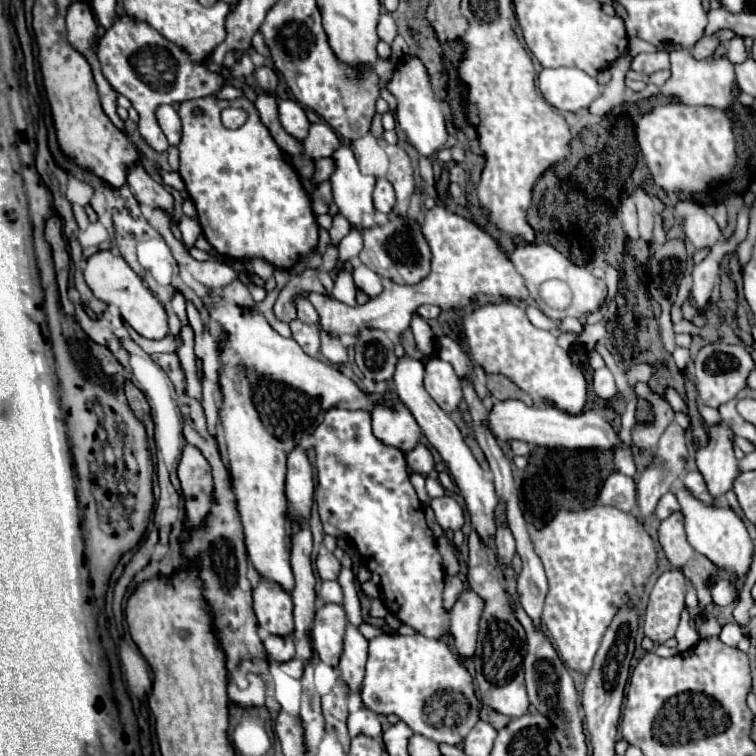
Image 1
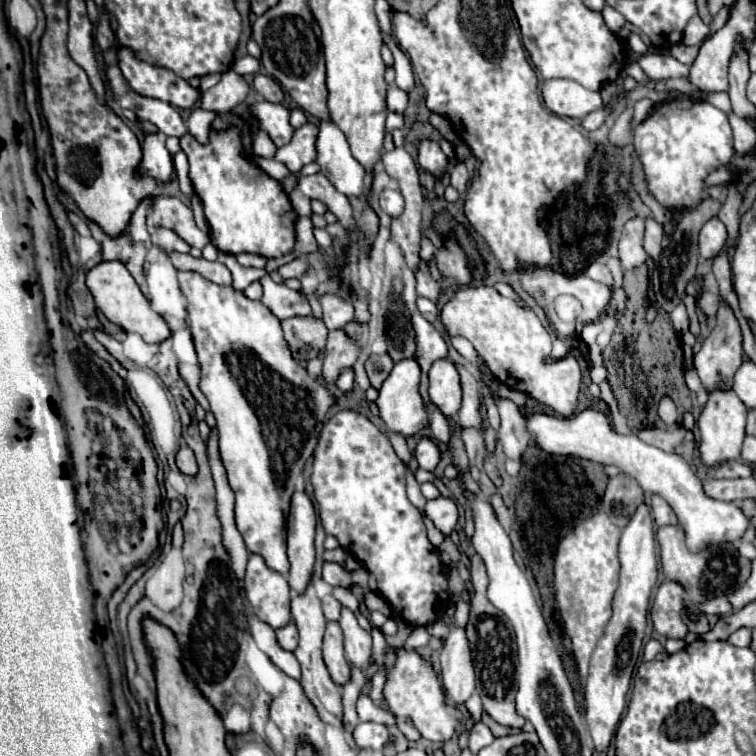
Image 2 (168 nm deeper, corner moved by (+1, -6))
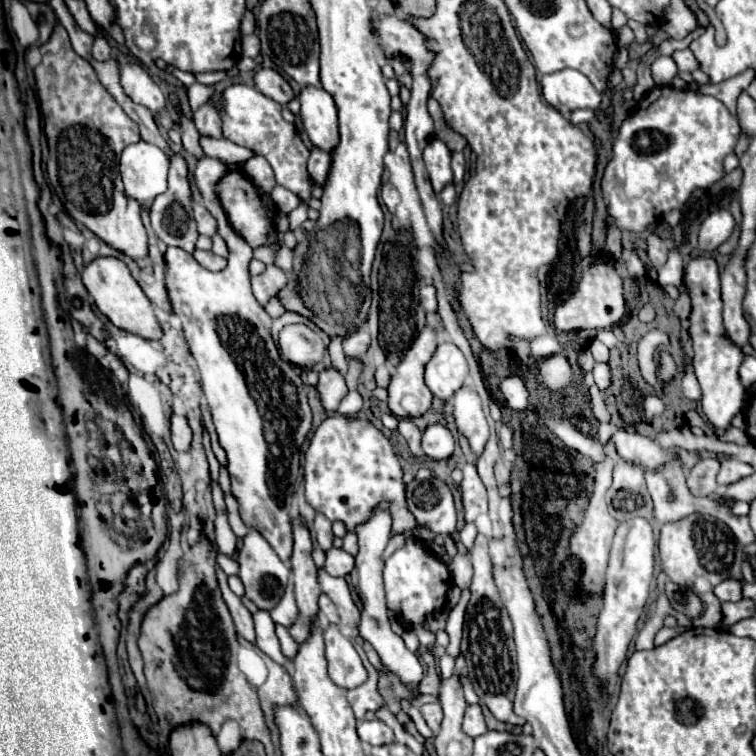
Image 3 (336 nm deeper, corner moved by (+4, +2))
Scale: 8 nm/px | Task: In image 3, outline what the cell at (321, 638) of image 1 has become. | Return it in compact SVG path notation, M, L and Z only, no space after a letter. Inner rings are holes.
M329 625L323 633L325 657L329 661L329 677L335 685L351 689L367 679L367 671L347 637L341 635L337 625Z

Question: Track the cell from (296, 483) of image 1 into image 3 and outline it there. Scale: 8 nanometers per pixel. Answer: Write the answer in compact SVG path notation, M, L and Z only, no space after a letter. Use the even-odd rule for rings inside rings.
M301 517L293 519L293 555L291 555L291 571L293 571L293 591L299 607L299 619L289 627L289 633L297 643L303 643L309 637L309 619L313 619L319 611L317 599L321 587L317 583L317 567L313 563L313 543L309 529Z

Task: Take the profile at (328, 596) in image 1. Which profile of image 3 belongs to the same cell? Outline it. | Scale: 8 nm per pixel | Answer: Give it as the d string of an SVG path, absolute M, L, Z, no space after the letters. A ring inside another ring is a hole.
M321 593L321 597L319 597L319 611L327 617L329 623L339 623L337 607L333 607L333 601L325 593Z

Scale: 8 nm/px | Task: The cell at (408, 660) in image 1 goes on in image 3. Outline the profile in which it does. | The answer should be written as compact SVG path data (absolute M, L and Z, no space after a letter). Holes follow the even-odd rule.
M437 703L423 705L423 707L421 707L421 715L423 715L423 719L427 721L427 725L431 727L431 731L437 733L437 731L439 731L439 725L441 725L441 719L443 719L441 707L439 707Z

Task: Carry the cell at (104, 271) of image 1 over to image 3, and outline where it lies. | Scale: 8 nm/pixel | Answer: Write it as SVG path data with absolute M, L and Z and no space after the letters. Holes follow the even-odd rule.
M97 257L97 259L93 259L83 271L83 283L85 283L89 295L93 297L95 305L99 307L99 311L115 327L119 327L127 333L141 335L145 339L161 339L163 337L163 329L157 323L155 313L153 313L153 303L147 299L147 295L143 293L143 289L133 279L131 271L127 269L127 265L121 259L117 259L117 257Z

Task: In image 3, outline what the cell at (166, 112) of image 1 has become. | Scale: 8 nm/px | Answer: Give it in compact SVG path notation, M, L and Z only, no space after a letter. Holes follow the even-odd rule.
M121 65L121 85L133 103L145 105L153 115L167 107L167 97L141 65Z

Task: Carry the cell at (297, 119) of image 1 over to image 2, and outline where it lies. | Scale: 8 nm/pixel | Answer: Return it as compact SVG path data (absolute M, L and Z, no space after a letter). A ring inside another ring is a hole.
M258 101L258 103L250 105L250 115L258 119L258 125L262 127L262 131L266 131L270 135L270 139L276 143L276 147L290 143L294 129L288 123L290 113L284 105L270 103L270 101Z

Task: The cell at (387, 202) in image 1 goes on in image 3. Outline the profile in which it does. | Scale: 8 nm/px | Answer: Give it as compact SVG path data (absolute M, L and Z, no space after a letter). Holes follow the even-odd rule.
M385 183L383 189L381 189L381 197L383 197L383 203L387 205L387 209L393 213L395 207L397 207L397 203L399 203L399 193L397 193L397 189L395 189L391 183Z

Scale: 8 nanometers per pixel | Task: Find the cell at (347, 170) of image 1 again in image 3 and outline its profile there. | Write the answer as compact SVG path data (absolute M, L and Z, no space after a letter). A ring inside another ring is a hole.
M303 87L299 101L303 125L311 143L325 153L333 153L339 143L337 109L333 97L321 87Z

